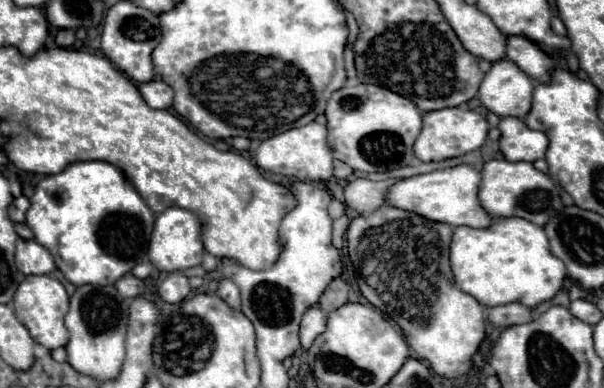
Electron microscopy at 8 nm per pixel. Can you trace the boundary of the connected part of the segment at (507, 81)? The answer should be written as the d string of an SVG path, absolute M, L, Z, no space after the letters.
M499 59L491 63L491 69L485 73L479 85L479 99L499 117L525 117L525 113L529 113L533 85L533 79L511 59Z

